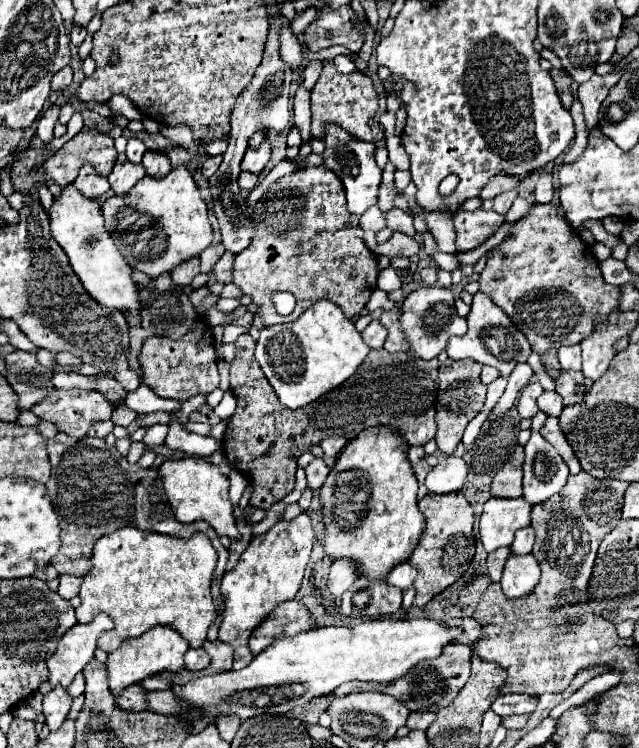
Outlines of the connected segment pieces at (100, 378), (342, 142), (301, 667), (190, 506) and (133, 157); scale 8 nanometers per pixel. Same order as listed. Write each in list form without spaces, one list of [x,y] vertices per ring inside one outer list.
[[[98,374],[98,376],[96,376],[96,382],[98,382],[98,392],[102,392],[112,404],[120,406],[120,404],[124,402],[126,392],[122,390],[122,386],[120,386],[118,380],[108,378],[106,374]]]
[[[326,126],[324,144],[326,144],[326,152],[322,154],[324,166],[328,166],[332,172],[340,176],[348,196],[348,210],[352,214],[362,216],[370,206],[376,204],[378,188],[382,182],[382,170],[374,162],[374,142],[362,142],[352,138],[352,134],[348,134],[338,126]]]
[[[378,618],[352,628],[316,628],[292,638],[276,640],[270,648],[258,654],[250,666],[238,672],[230,670],[216,676],[204,676],[186,686],[174,686],[172,692],[190,702],[194,710],[180,716],[192,722],[192,732],[200,732],[202,726],[214,724],[220,714],[236,714],[242,720],[258,714],[288,714],[294,706],[330,694],[336,686],[348,680],[394,682],[408,674],[418,662],[438,658],[444,646],[454,642],[460,634],[462,628],[452,628],[428,618]]]
[[[186,456],[180,460],[166,460],[160,466],[160,476],[164,482],[168,502],[174,510],[174,516],[180,522],[190,524],[196,520],[206,520],[218,532],[218,536],[228,536],[230,540],[240,538],[234,514],[232,514],[232,502],[228,498],[230,482],[228,482],[228,476],[224,476],[218,470],[218,466],[198,456]]]
[[[128,140],[126,156],[128,156],[128,160],[130,160],[130,162],[134,162],[134,164],[140,164],[140,162],[142,162],[142,156],[144,156],[144,152],[146,152],[146,146],[144,146],[144,142],[140,142],[140,140]]]

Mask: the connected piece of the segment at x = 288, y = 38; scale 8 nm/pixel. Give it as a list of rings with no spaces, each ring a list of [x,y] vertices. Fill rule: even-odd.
[[[284,30],[280,40],[282,40],[280,54],[282,54],[284,62],[288,62],[290,66],[302,64],[302,46],[300,46],[300,42],[296,42],[296,36],[290,30]]]

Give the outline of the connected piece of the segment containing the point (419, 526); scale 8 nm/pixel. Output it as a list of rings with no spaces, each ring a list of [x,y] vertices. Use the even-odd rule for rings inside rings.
[[[394,426],[366,428],[346,444],[320,488],[326,524],[324,550],[334,560],[352,558],[360,562],[362,574],[368,578],[386,578],[392,566],[408,560],[424,532],[426,518],[416,504],[418,482],[408,460],[408,448]]]

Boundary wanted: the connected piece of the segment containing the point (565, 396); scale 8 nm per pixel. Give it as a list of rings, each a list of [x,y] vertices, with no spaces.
[[[560,372],[556,378],[556,392],[562,396],[564,406],[582,402],[584,394],[590,390],[592,380],[586,378],[582,372]]]

